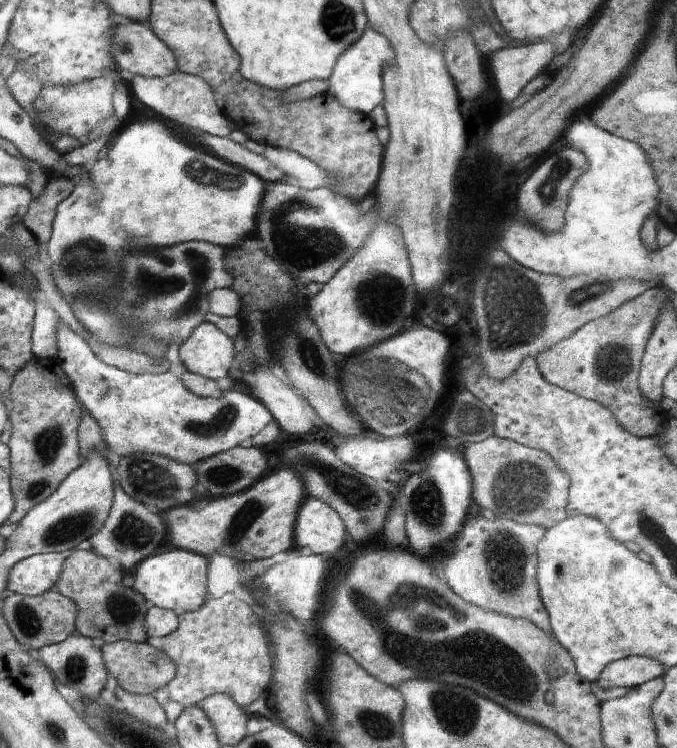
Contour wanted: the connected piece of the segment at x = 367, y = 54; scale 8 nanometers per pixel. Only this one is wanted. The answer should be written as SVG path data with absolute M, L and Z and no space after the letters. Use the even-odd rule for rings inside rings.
M367 28L364 35L338 58L330 76L330 88L326 94L333 96L340 105L360 114L368 115L383 102L381 73L393 63L393 51L389 41Z

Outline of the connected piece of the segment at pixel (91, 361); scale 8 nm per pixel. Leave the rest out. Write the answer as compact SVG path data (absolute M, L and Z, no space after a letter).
M62 322L57 335L57 346L57 357L62 360L62 369L74 395L82 409L99 425L107 448L107 458L112 464L118 462L118 456L130 452L152 452L189 466L198 465L202 460L240 446L242 441L250 441L273 420L266 406L255 400L250 392L246 392L245 387L224 391L220 397L198 397L191 394L179 378L169 371L136 375L106 365L90 352L78 334L70 331Z

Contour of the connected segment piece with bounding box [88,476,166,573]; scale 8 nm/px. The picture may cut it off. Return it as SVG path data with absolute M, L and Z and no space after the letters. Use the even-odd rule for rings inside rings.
M114 476L113 502L108 517L102 527L90 539L93 552L97 556L102 556L118 567L122 572L131 571L144 559L152 555L156 546L162 542L166 534L163 515L152 514L144 504L134 501L119 486ZM148 534L148 538L146 538Z

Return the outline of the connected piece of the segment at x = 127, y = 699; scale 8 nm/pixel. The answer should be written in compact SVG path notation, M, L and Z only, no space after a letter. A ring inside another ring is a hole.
M117 687L113 692L121 703L119 707L123 708L130 717L145 723L148 727L158 728L164 732L167 725L165 711L150 694L128 693L120 687Z

